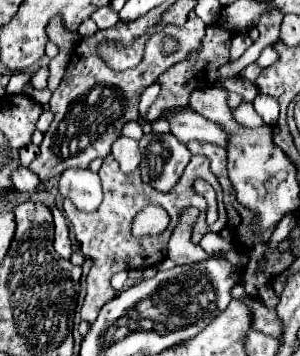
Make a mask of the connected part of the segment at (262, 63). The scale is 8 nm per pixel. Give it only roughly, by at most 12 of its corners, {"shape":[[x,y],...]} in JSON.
{"shape":[[273,47],[266,48],[256,63],[261,68],[269,67],[279,59]]}

